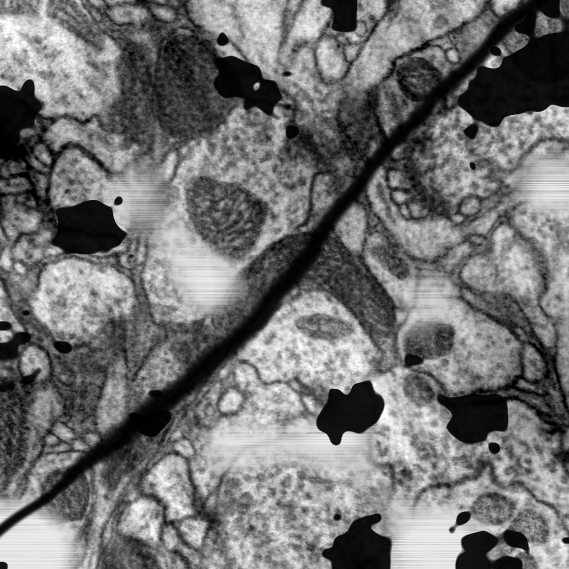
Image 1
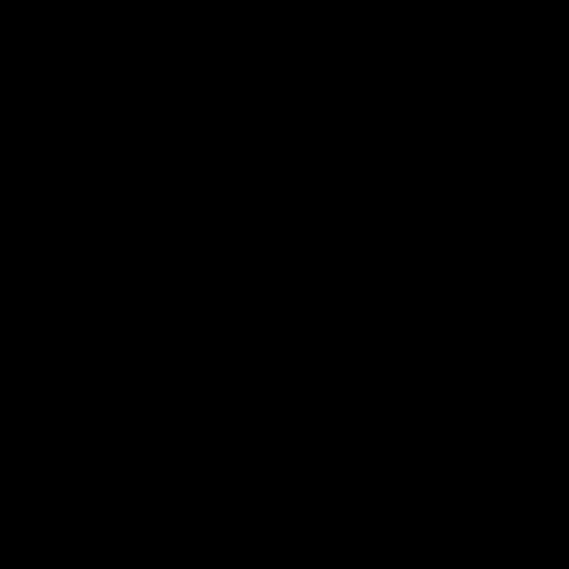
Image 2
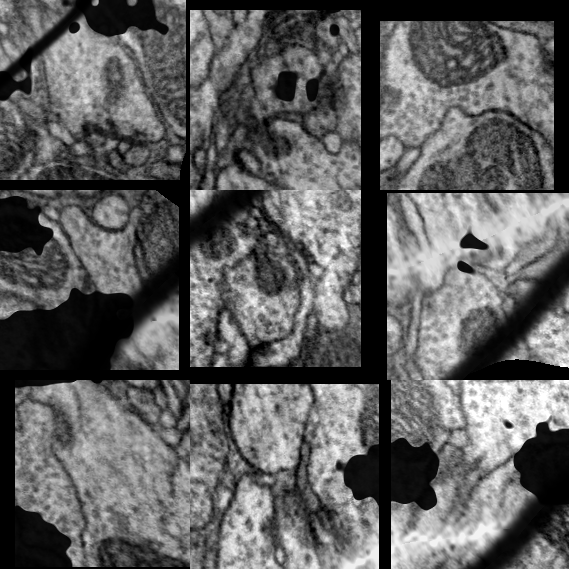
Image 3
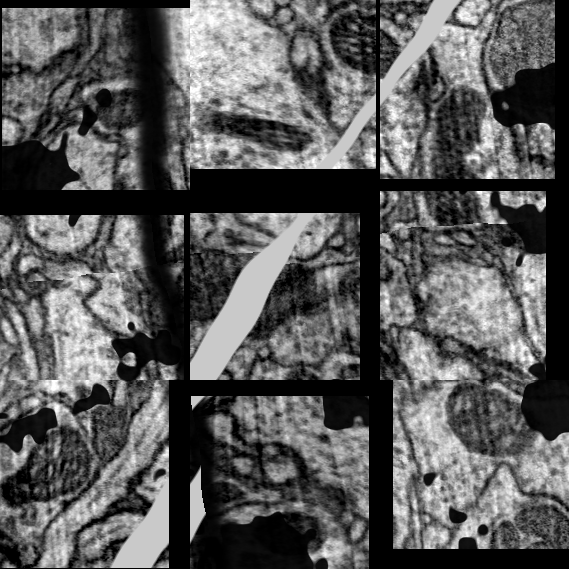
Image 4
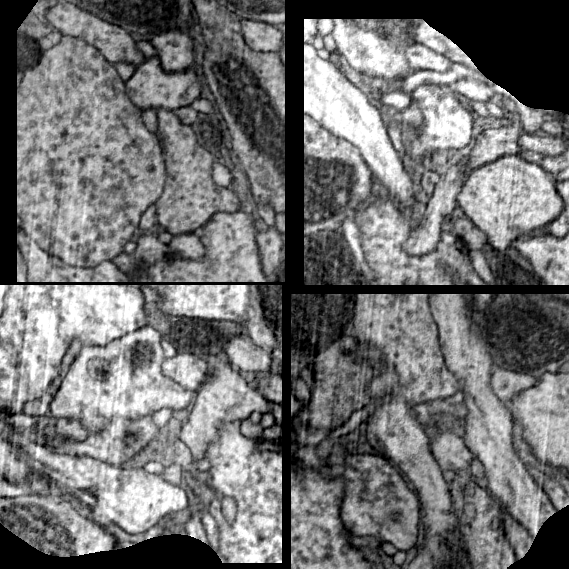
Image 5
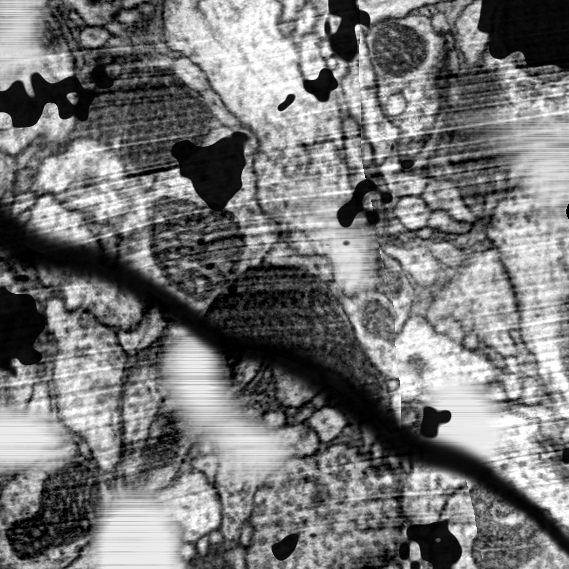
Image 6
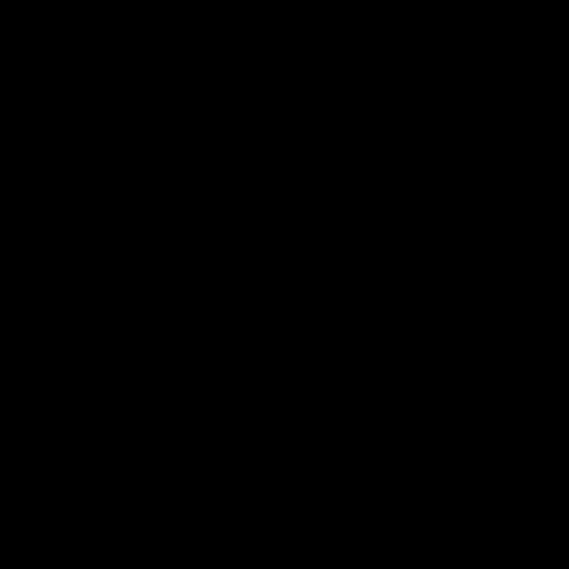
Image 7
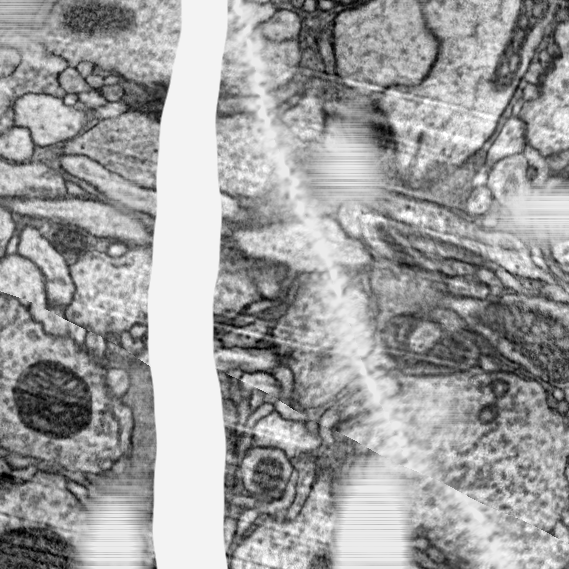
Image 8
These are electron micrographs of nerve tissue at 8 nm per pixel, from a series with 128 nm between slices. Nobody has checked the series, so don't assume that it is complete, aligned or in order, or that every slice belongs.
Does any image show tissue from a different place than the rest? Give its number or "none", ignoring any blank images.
none

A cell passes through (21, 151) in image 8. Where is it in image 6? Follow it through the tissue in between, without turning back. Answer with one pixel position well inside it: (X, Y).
(88, 368)

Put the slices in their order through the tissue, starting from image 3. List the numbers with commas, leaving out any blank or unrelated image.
3, 4, 6, 1, 5, 8

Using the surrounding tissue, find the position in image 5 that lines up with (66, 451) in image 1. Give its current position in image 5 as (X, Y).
(314, 25)

